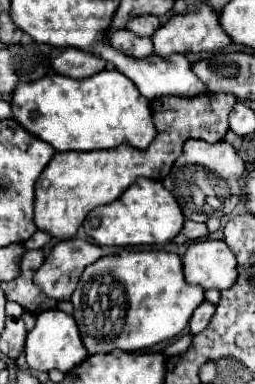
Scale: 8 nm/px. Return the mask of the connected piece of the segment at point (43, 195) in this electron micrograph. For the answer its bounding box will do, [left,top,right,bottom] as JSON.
[35,92,237,240]

